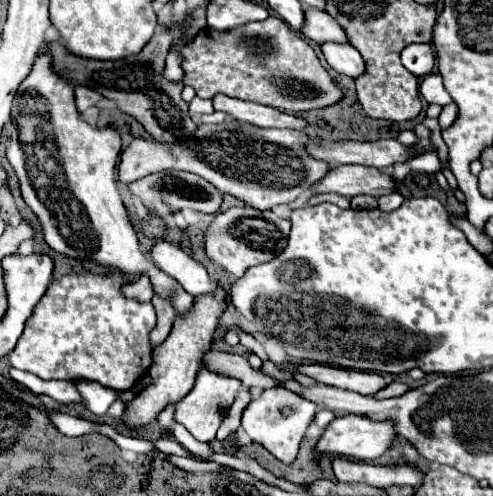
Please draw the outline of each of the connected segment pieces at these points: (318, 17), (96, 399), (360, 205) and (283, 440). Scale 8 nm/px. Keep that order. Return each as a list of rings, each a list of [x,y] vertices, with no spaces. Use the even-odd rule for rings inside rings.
[[[308,5],[302,7],[304,9],[304,25],[302,25],[302,33],[308,39],[314,39],[316,43],[324,43],[324,41],[346,41],[344,39],[344,31],[340,29],[340,25],[336,25],[336,21],[332,21],[332,17],[328,17],[328,13],[324,13],[322,9],[312,9]]]
[[[80,381],[76,383],[80,395],[84,397],[86,407],[94,415],[106,415],[108,407],[116,400],[116,394],[113,389],[104,387],[99,383],[92,381]]]
[[[368,195],[352,197],[352,209],[376,209],[376,207],[378,207],[376,197],[368,197]]]
[[[282,387],[268,389],[268,391],[262,391],[262,395],[256,397],[254,401],[250,401],[250,405],[244,409],[242,429],[254,443],[260,443],[278,461],[290,465],[298,455],[298,445],[300,445],[306,429],[314,421],[314,415],[316,415],[316,405],[312,401],[306,401]],[[284,409],[290,409],[290,411],[284,413]]]

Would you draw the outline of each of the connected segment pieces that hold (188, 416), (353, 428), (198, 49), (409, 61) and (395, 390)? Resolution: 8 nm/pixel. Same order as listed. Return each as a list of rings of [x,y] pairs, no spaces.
[[[206,367],[200,369],[192,391],[184,399],[180,399],[176,403],[176,415],[174,415],[176,421],[182,423],[198,441],[212,441],[216,437],[216,431],[218,431],[226,411],[230,409],[230,405],[234,401],[234,395],[236,395],[240,385],[242,383],[238,379],[234,379],[234,377],[212,373]]]
[[[344,415],[336,417],[324,431],[322,439],[318,441],[316,451],[318,453],[334,453],[334,455],[348,455],[350,459],[360,459],[360,461],[372,461],[376,457],[382,457],[392,443],[396,441],[396,425],[388,421],[374,421],[370,417],[362,415]]]
[[[272,15],[264,21],[246,23],[230,31],[216,31],[216,29],[206,27],[188,45],[180,49],[180,55],[182,55],[180,67],[184,71],[182,83],[190,85],[196,91],[196,95],[202,99],[212,99],[216,93],[224,93],[228,97],[276,107],[286,113],[322,109],[322,107],[336,105],[338,101],[344,99],[342,89],[334,83],[334,79],[322,67],[314,49],[302,37],[298,37],[298,33],[292,31],[282,19],[272,17]]]
[[[412,43],[402,51],[402,63],[416,75],[424,77],[434,67],[434,51],[430,43]]]
[[[392,383],[392,385],[388,385],[386,389],[378,391],[374,397],[380,397],[380,399],[388,399],[388,397],[400,397],[400,395],[404,395],[408,389],[410,389],[410,387],[408,387],[406,383]]]

